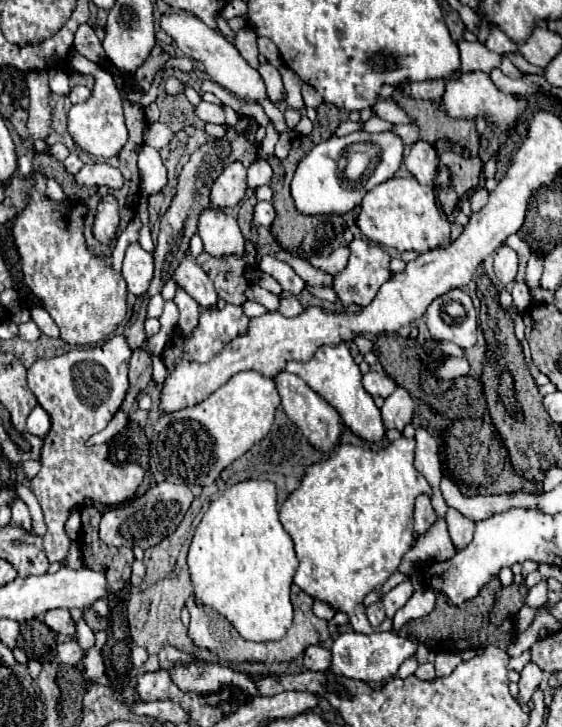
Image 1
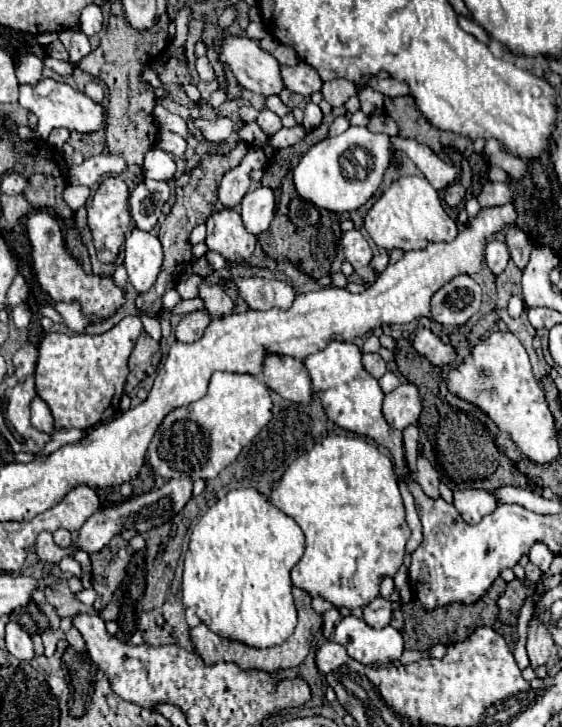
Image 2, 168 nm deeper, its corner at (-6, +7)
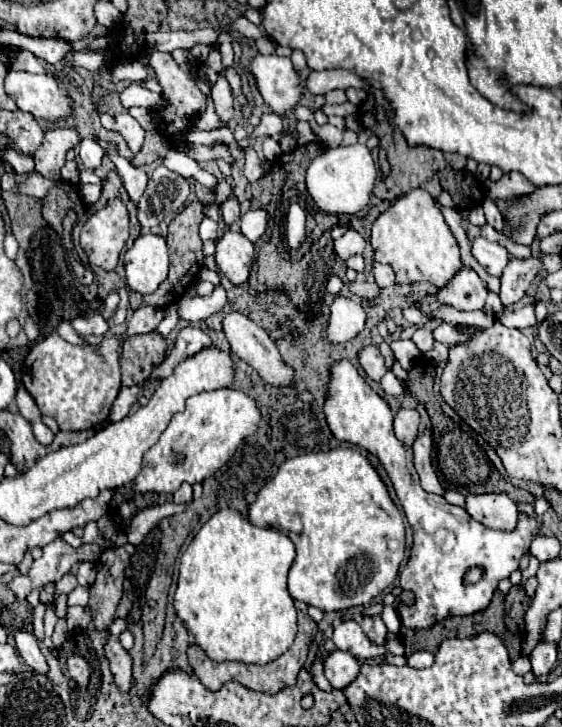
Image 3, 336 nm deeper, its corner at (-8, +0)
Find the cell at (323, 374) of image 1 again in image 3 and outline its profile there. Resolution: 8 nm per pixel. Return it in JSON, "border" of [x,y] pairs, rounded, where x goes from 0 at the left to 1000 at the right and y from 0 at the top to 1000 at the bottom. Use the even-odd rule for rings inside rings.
{"border":[[[619,494],[587,502],[577,568],[598,604],[655,618],[676,631],[733,725],[737,750],[722,780],[712,785],[712,807],[733,813],[740,829],[730,835],[712,832],[708,843],[715,857],[733,865],[762,865],[801,846],[840,846],[865,838],[890,796],[907,794],[907,788],[922,783],[925,766],[943,755],[947,741],[961,736],[961,719],[950,711],[925,706],[915,730],[872,728],[843,717],[822,697],[794,692],[786,681],[758,678],[737,642],[733,615],[722,615],[701,601],[698,565],[687,549],[655,530]],[[836,780],[858,780],[861,791],[851,802],[829,805],[826,791]]]}

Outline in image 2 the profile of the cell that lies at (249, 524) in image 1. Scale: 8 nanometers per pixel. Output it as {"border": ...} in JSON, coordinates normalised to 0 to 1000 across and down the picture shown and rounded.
{"border":[[[427,671],[427,674],[413,674],[399,682],[399,688],[388,688],[345,724],[342,735],[338,735],[338,748],[335,748],[335,759],[327,768],[327,790],[324,790],[324,828],[331,836],[349,839],[352,850],[377,867],[384,869],[391,878],[402,880],[420,880],[431,883],[438,889],[448,891],[480,891],[480,889],[495,889],[502,883],[509,883],[516,878],[516,872],[527,864],[527,836],[523,836],[523,825],[520,825],[520,801],[516,801],[516,784],[523,781],[523,776],[537,768],[541,759],[541,737],[537,729],[530,726],[530,721],[509,710],[505,704],[498,704],[495,699],[484,699],[484,693],[452,671]]]}

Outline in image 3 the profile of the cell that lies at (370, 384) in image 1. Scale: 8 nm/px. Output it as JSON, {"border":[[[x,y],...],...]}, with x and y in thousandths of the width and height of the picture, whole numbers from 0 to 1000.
{"border":[[[651,475],[644,483],[641,483],[641,502],[648,505],[651,516],[662,521],[662,524],[676,524],[683,516],[687,516],[687,499],[683,499],[683,491],[680,486],[673,483],[669,475]]]}

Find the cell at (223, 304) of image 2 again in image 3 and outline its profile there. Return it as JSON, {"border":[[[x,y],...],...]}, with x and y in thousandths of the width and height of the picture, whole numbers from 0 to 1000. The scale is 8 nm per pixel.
{"border":[[[409,428],[399,433],[395,439],[395,453],[399,453],[399,461],[413,477],[413,483],[431,494],[438,497],[445,505],[452,505],[459,510],[459,516],[484,532],[527,532],[527,510],[520,505],[512,505],[512,499],[505,499],[491,472],[484,472],[480,461],[459,450],[445,436],[438,436],[434,431],[427,428]]]}

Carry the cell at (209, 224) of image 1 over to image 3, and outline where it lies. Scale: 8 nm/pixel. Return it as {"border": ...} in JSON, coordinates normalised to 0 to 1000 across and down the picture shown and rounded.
{"border":[[[416,312],[384,331],[384,365],[416,392],[441,387],[448,356],[452,337]]]}

